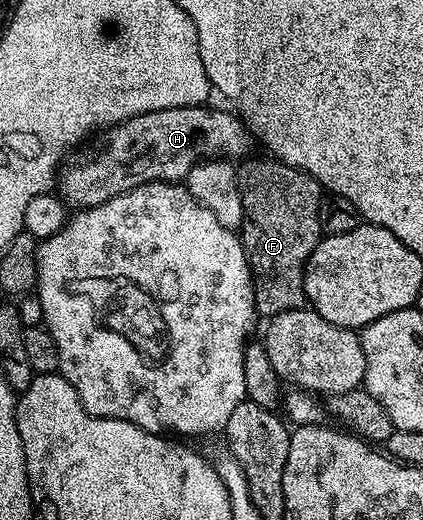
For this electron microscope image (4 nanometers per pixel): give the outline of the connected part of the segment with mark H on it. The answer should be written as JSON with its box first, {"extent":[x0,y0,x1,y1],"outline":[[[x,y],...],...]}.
{"extent":[57,106,253,210],"outline":[[[196,106],[193,108],[170,108],[169,110],[153,110],[145,114],[137,114],[123,124],[116,124],[110,129],[111,138],[107,142],[107,152],[79,164],[76,168],[64,167],[57,176],[57,195],[68,209],[82,210],[101,206],[109,202],[109,198],[117,198],[129,190],[142,184],[173,184],[186,181],[189,170],[204,160],[216,158],[243,158],[253,145],[253,137],[247,125],[239,119],[234,111],[222,112],[212,106]]]}

